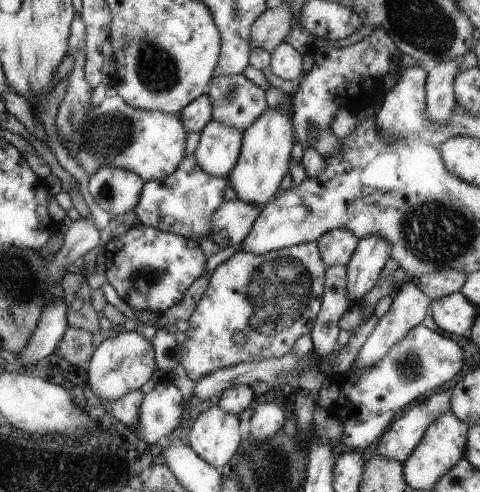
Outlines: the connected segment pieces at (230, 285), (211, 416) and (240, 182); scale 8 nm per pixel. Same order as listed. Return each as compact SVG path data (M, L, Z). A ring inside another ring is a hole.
M317 241L284 247L263 255L239 251L218 265L211 275L208 289L187 320L191 332L187 334L186 342L181 349L181 365L188 378L196 382L200 377L224 367L278 358L290 353L300 336L312 332L323 301L326 269ZM239 330L247 336L244 346L237 346L232 338L234 332Z
M218 404L201 412L188 434L192 450L208 464L222 468L239 448L240 422L238 415L224 412Z
M293 100L283 109L268 107L243 132L238 162L229 172L230 185L236 191L238 199L253 205L266 206L268 200L278 192L282 178L289 172L292 165L290 153L295 143L291 119L293 110Z

